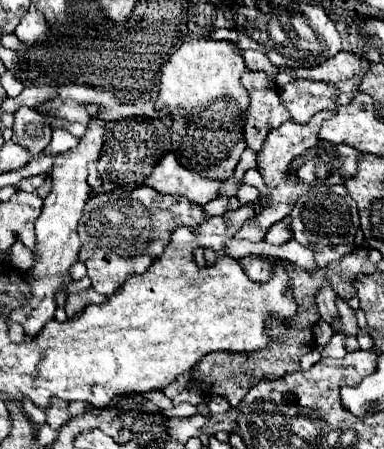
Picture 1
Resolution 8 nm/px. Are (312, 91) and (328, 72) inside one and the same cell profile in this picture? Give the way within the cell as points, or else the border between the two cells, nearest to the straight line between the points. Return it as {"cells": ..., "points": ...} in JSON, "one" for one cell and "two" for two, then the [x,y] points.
{"cells":"two","points":[[295,79],[311,80],[312,82],[323,82],[325,85],[329,84],[335,86],[337,88],[337,104]]}

